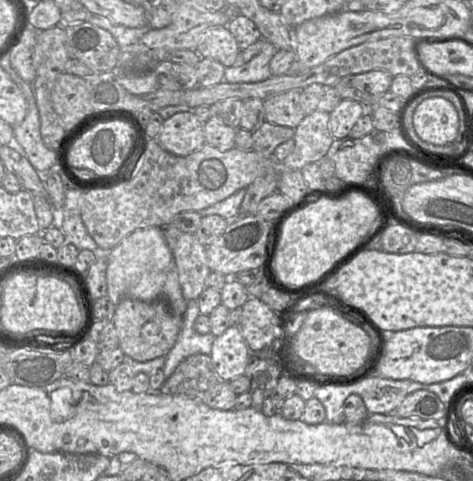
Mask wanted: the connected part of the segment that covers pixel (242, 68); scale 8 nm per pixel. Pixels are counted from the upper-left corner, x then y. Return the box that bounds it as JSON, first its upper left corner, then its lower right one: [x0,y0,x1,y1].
[224,41,277,83]

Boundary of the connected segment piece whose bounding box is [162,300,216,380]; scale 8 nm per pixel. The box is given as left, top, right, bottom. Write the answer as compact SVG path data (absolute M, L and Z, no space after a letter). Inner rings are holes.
M197 300L188 302L185 314L181 318L181 329L177 340L165 356L162 368L166 380L172 375L178 365L195 354L210 355L215 336L211 333L200 335L194 328L196 318L200 315Z

